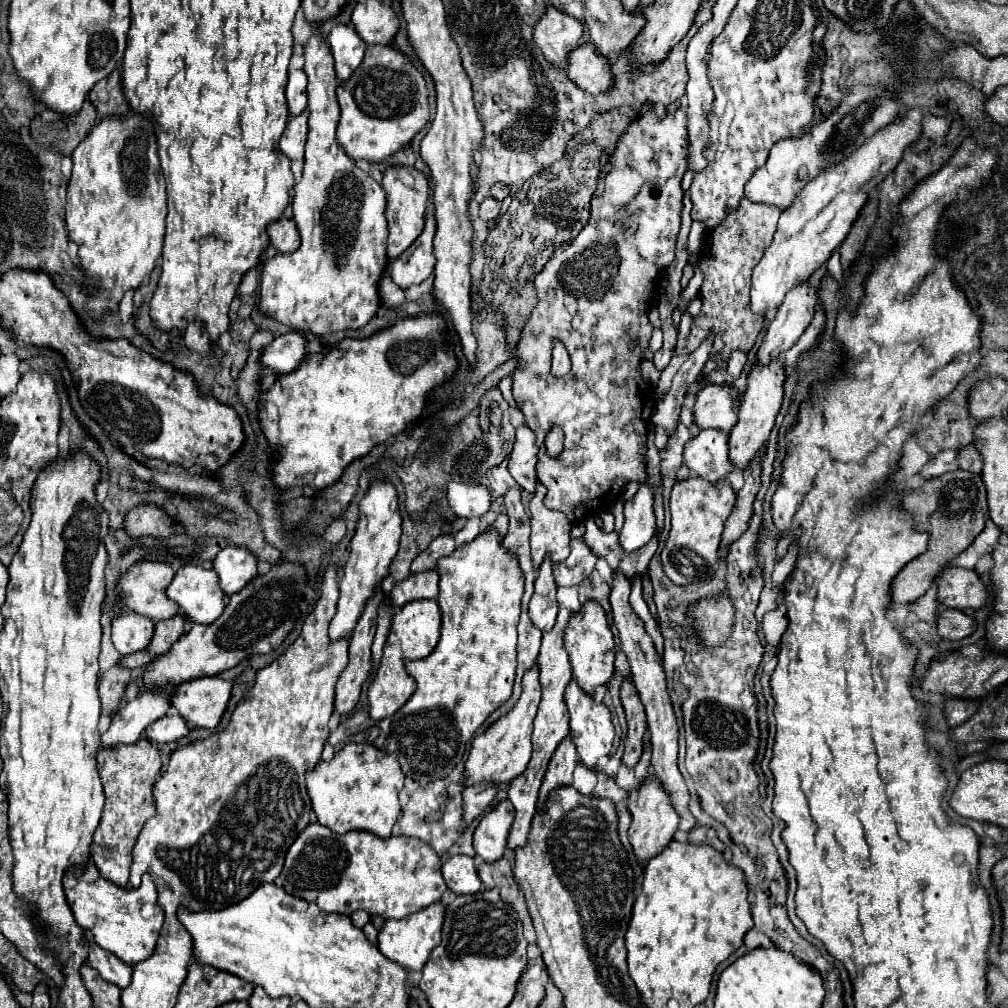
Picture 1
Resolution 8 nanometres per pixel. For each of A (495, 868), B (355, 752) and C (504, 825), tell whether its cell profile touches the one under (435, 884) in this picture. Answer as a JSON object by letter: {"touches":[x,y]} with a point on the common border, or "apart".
{"A":"apart","B":{"touches":[352,830]},"C":"apart"}

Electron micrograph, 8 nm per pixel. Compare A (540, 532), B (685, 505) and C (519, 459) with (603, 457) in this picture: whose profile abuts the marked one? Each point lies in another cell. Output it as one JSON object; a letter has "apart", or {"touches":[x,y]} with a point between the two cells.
{"A":{"touches":[551,508]},"B":"apart","C":{"touches":[538,449]}}

